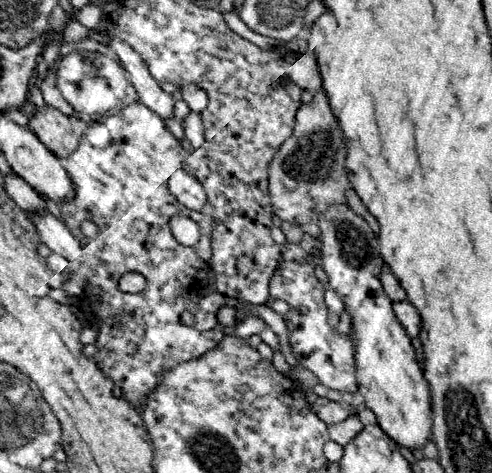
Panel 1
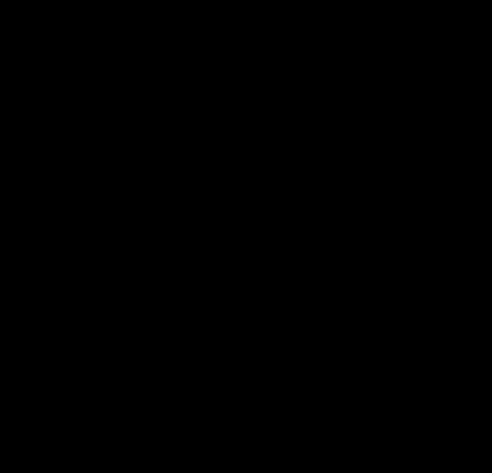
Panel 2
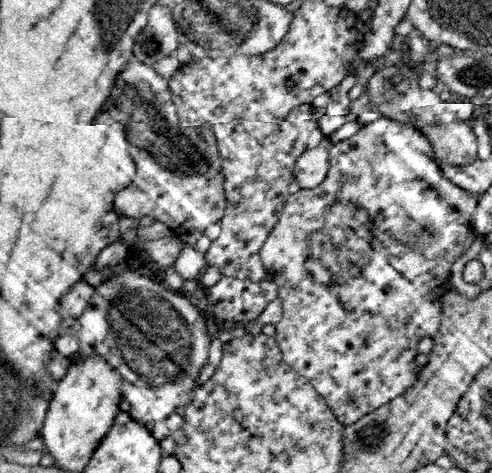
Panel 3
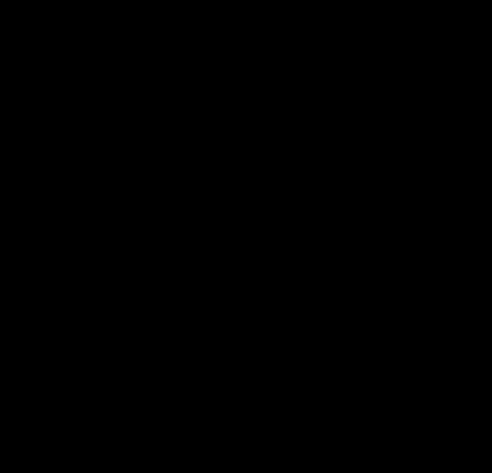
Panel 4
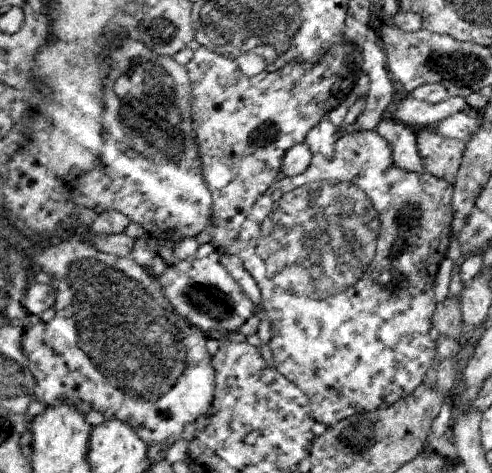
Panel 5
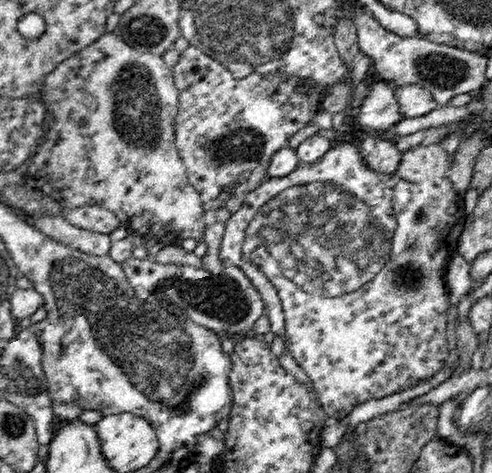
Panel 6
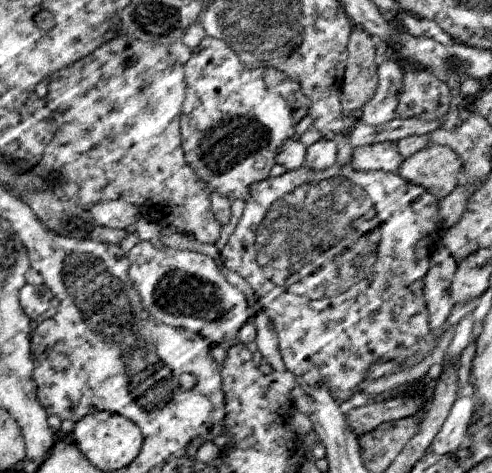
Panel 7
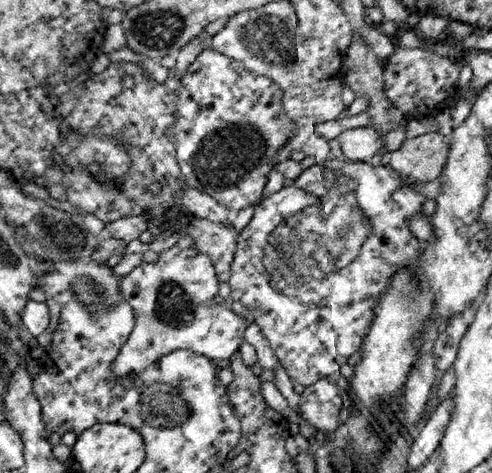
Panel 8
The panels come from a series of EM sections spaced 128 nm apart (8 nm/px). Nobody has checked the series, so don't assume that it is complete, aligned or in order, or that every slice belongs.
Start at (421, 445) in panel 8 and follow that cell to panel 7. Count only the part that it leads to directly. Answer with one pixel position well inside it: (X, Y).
(450, 440)

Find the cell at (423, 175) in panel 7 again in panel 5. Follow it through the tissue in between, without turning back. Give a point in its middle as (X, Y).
(443, 157)

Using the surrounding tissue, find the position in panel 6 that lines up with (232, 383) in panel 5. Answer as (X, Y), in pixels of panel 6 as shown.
(244, 379)

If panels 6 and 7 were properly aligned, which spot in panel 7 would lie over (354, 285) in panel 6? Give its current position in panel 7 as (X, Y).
(342, 289)

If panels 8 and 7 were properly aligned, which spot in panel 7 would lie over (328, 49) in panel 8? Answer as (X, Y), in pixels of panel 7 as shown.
(330, 65)

